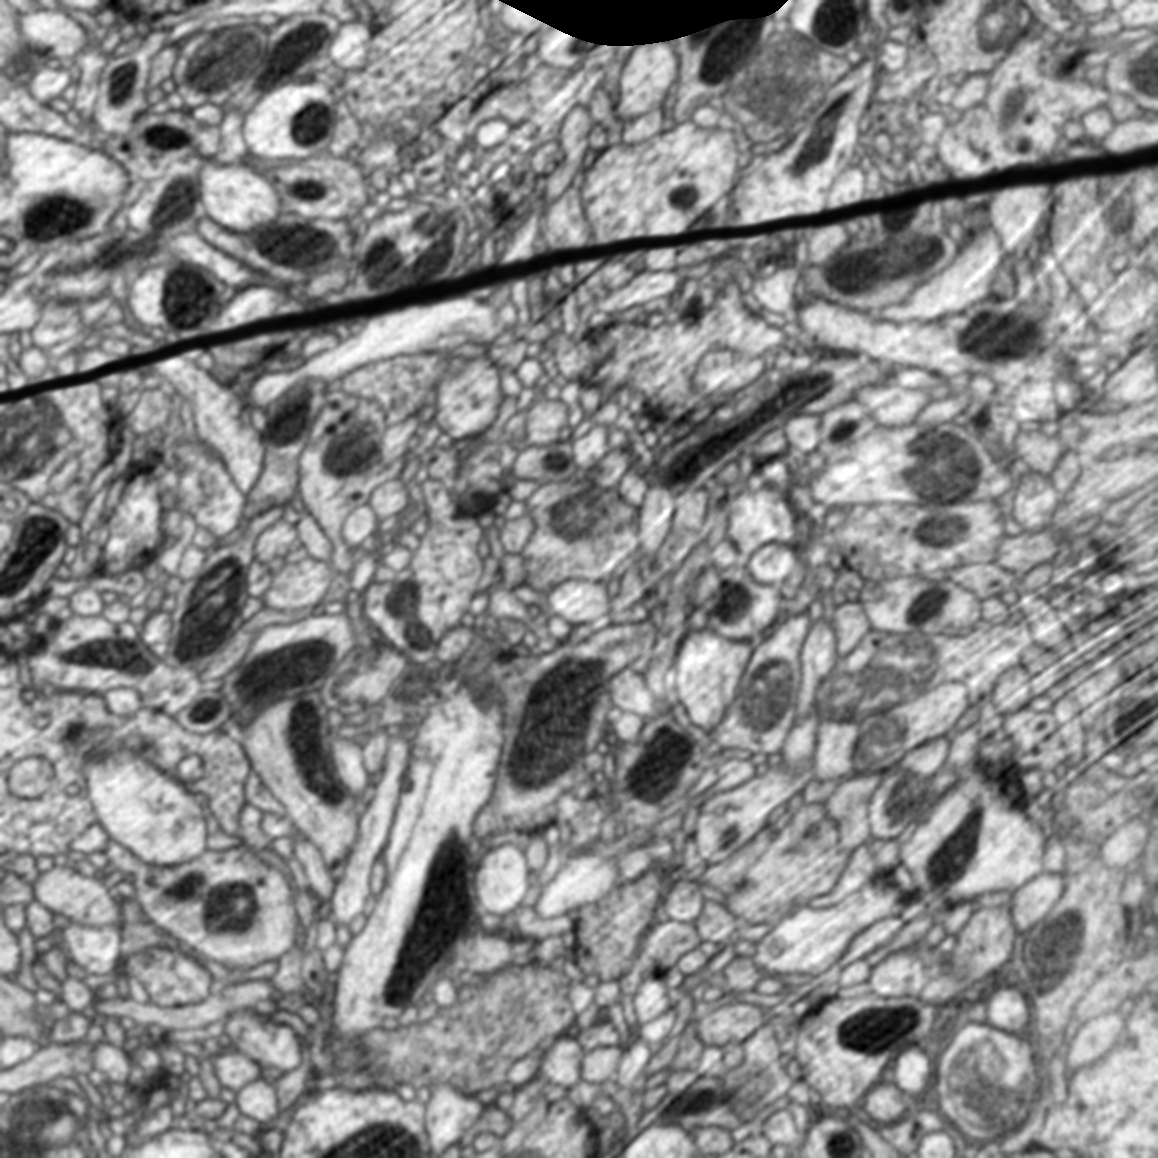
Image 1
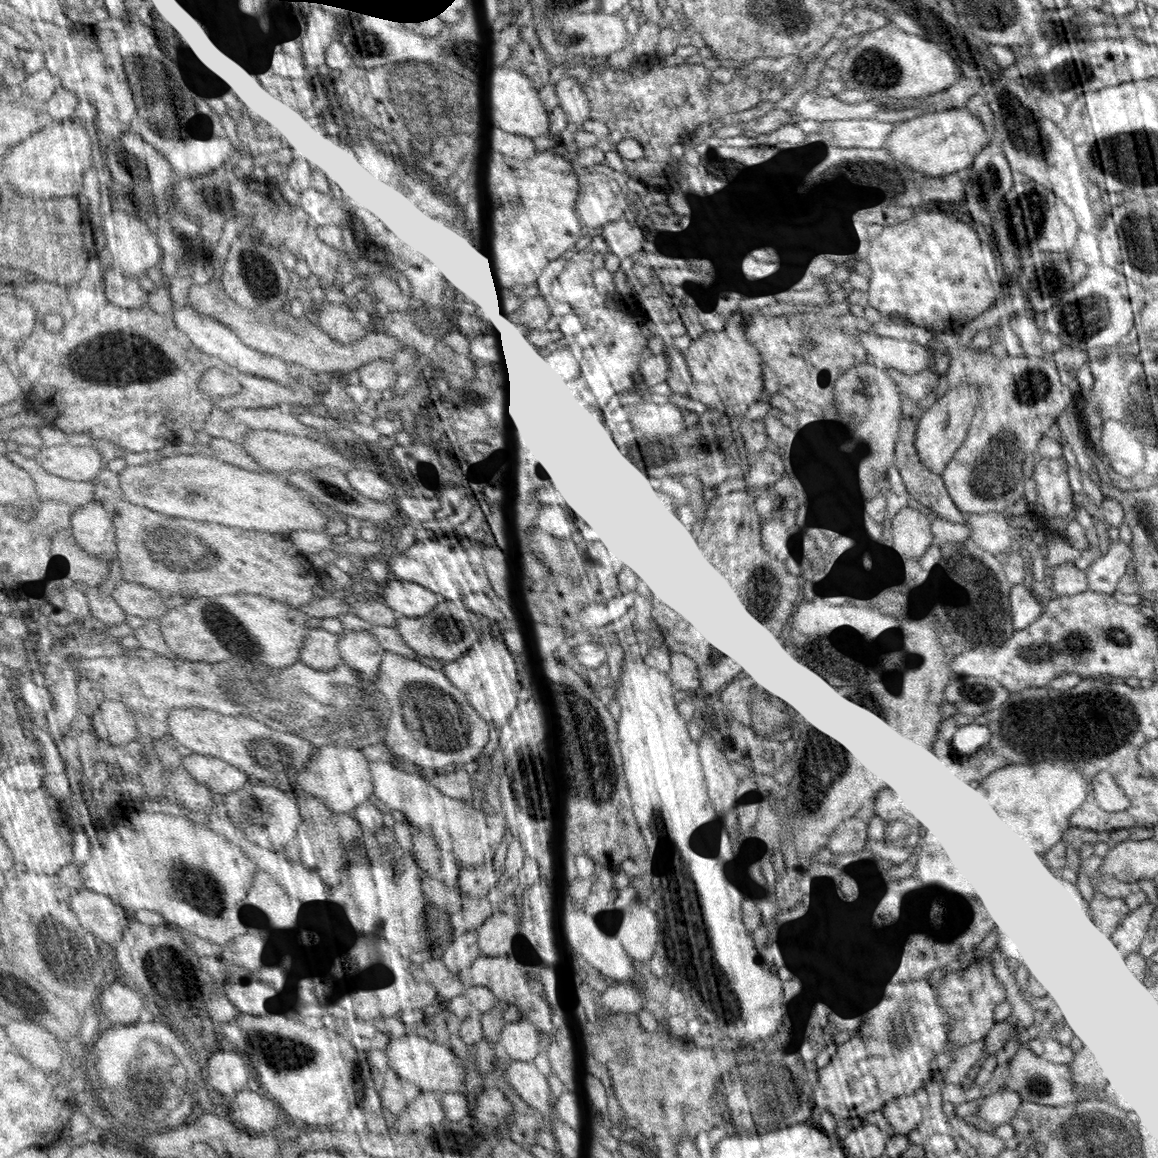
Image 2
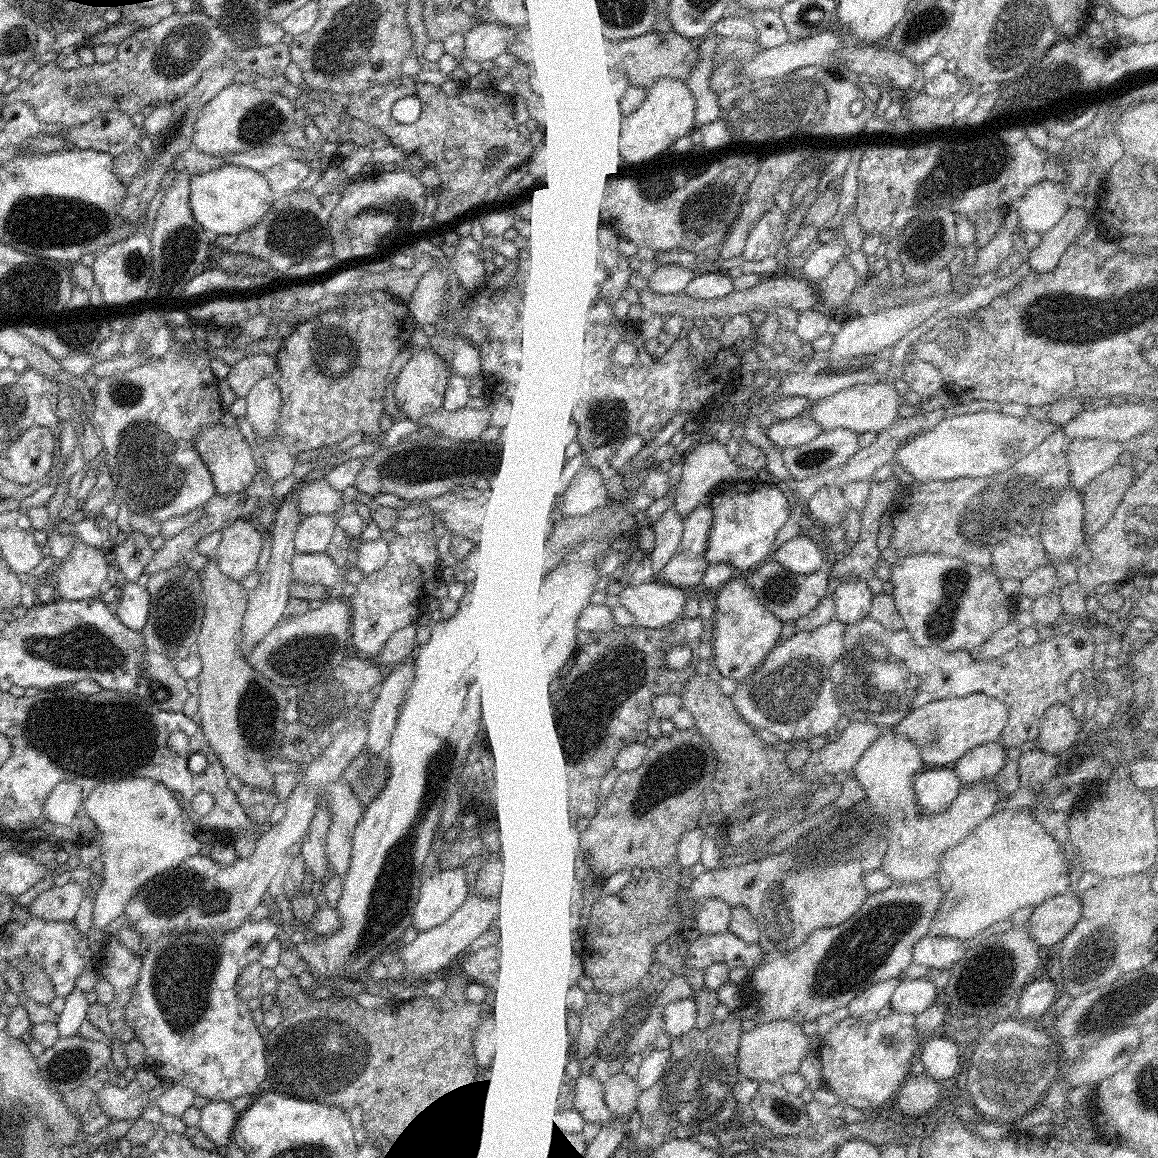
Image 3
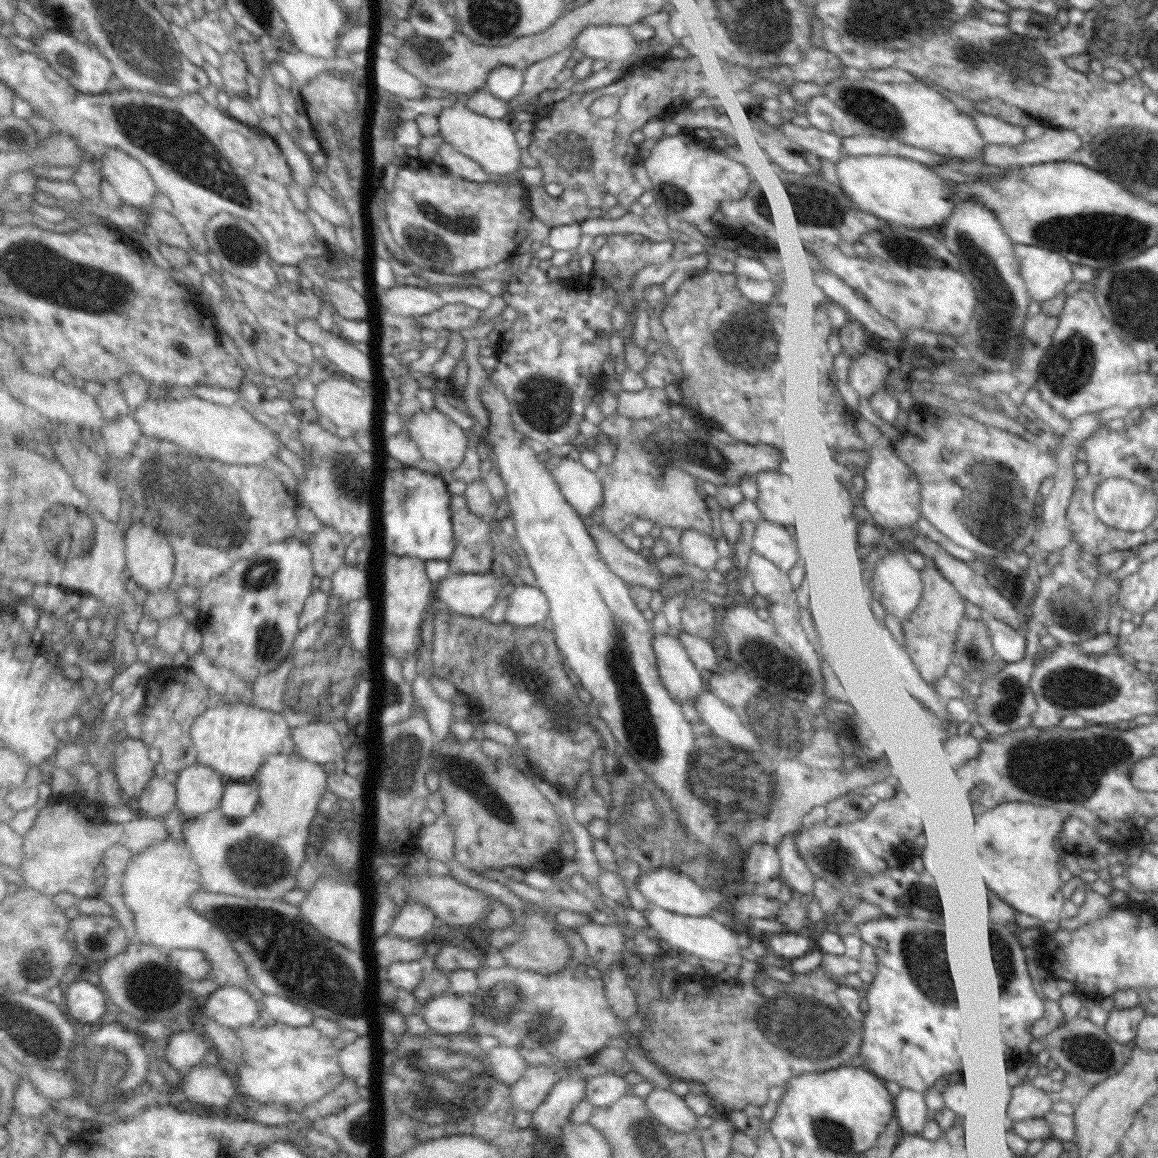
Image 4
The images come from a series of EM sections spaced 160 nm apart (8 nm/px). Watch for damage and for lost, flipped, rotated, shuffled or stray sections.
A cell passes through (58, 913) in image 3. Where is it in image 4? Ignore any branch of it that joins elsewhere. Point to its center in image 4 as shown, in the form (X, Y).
(1096, 906)

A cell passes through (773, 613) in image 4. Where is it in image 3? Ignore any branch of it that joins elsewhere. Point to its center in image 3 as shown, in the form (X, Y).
(317, 569)

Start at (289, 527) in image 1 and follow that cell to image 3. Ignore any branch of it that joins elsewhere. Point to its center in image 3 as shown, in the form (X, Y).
(239, 553)

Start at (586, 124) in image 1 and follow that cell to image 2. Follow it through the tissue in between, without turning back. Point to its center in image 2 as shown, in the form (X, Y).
(572, 97)

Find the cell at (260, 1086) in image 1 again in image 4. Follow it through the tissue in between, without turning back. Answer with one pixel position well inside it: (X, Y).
(910, 1107)

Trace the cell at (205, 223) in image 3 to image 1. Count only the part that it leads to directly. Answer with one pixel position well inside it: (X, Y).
(237, 197)

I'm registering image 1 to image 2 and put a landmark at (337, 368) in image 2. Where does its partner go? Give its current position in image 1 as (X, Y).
(816, 304)

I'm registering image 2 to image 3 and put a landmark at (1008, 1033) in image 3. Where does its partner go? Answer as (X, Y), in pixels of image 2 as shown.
(154, 1036)

